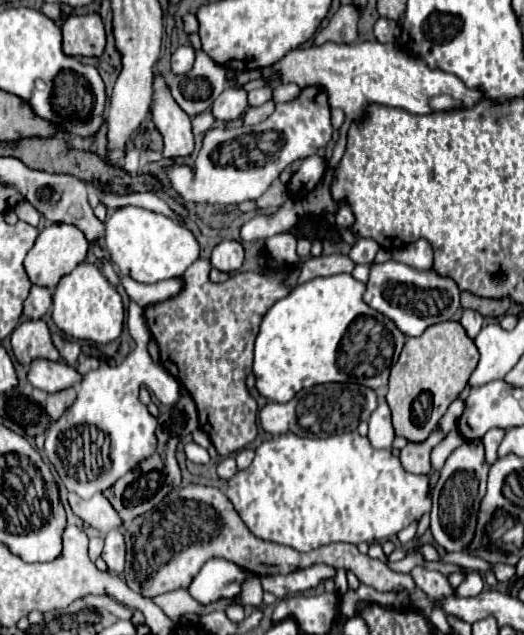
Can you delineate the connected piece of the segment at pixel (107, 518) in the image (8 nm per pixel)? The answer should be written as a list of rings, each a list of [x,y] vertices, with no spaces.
[[[69,494],[71,510],[91,528],[99,530],[101,534],[107,534],[113,528],[119,528],[123,522],[119,514],[113,510],[111,502],[103,494],[95,494],[89,500],[79,498],[77,494]]]

